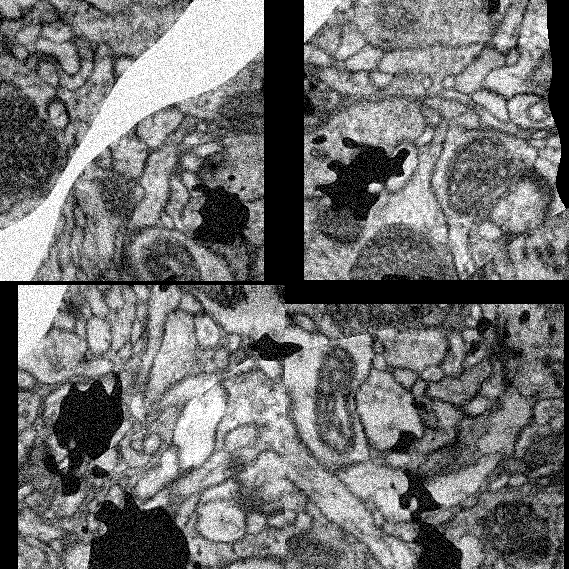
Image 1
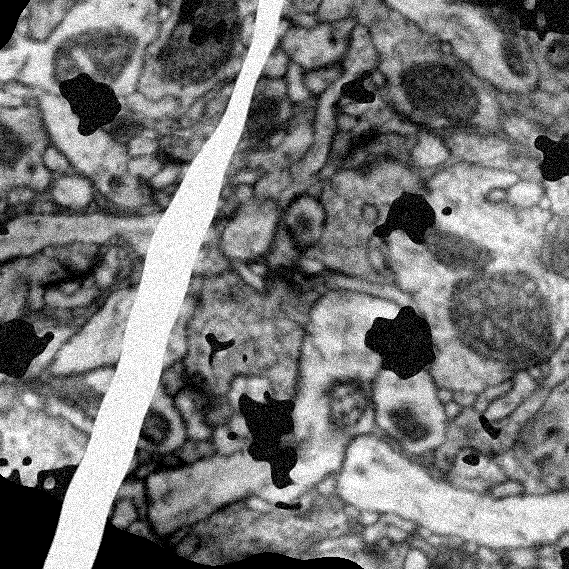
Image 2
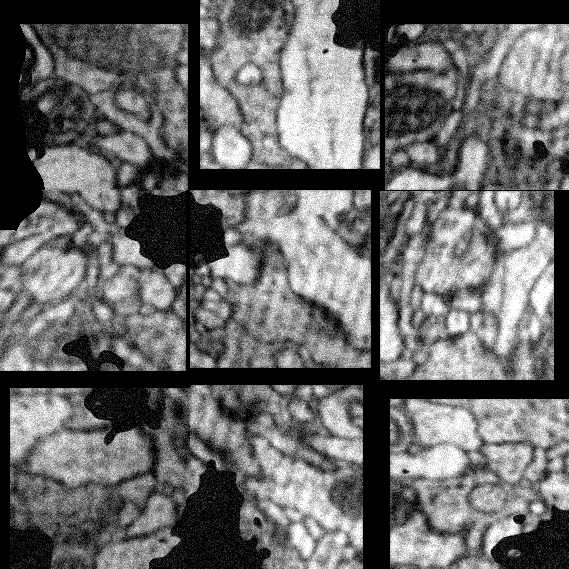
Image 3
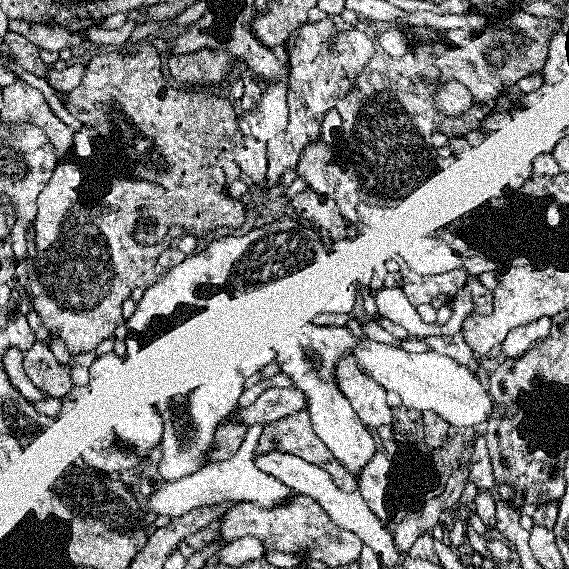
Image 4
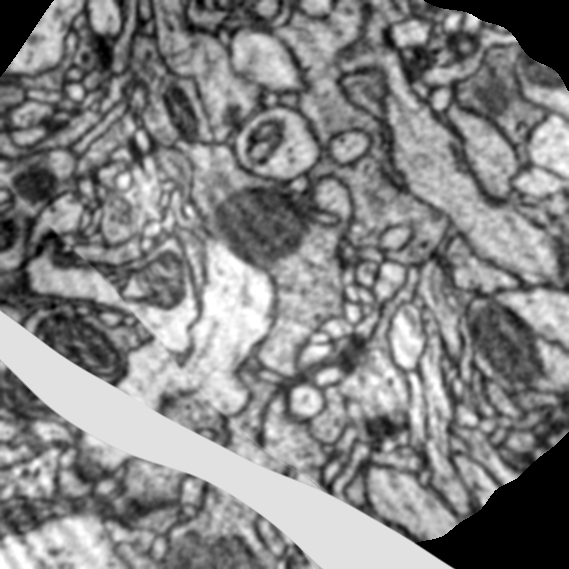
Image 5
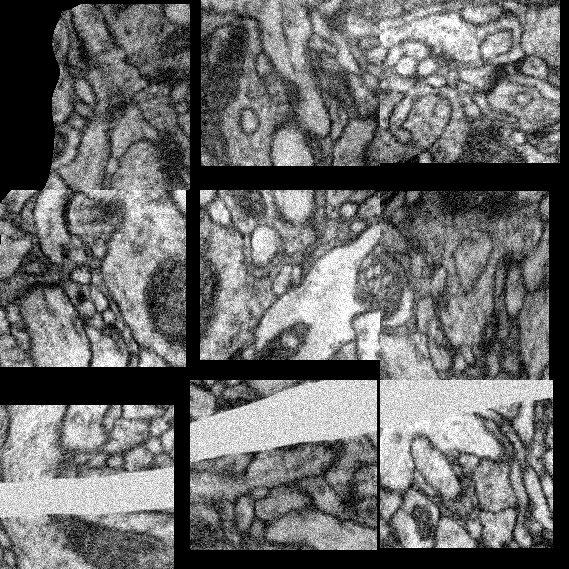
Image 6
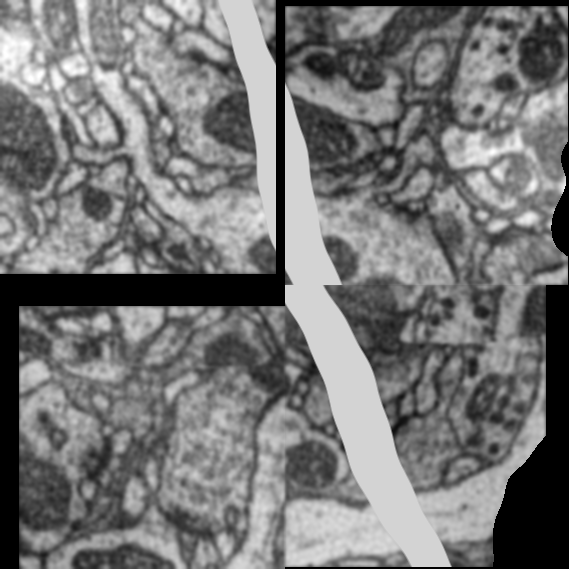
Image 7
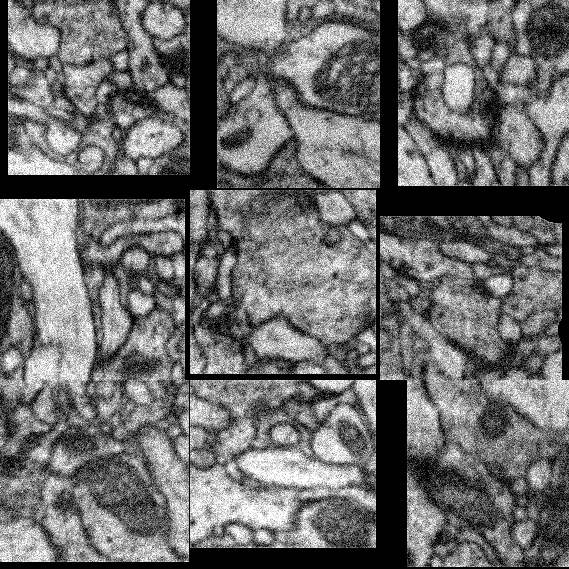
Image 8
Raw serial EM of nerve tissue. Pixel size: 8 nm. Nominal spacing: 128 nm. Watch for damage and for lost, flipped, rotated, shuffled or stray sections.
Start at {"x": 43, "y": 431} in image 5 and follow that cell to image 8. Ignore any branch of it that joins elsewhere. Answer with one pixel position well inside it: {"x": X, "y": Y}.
{"x": 137, "y": 303}

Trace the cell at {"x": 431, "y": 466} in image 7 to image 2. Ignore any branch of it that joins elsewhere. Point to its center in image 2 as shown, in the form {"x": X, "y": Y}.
{"x": 469, "y": 430}

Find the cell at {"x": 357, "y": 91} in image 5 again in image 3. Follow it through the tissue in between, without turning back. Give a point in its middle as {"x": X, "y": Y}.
{"x": 263, "y": 425}

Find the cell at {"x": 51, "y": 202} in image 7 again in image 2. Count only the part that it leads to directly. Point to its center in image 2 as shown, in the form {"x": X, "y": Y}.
{"x": 192, "y": 116}

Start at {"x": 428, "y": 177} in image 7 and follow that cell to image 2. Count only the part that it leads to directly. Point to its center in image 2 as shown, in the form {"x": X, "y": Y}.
{"x": 527, "y": 193}

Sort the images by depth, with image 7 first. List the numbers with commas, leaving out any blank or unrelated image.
7, 2, 1, 4, 6, 8, 3, 5

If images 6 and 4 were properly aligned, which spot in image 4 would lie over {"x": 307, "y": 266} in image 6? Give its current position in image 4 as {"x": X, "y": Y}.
{"x": 192, "y": 242}

